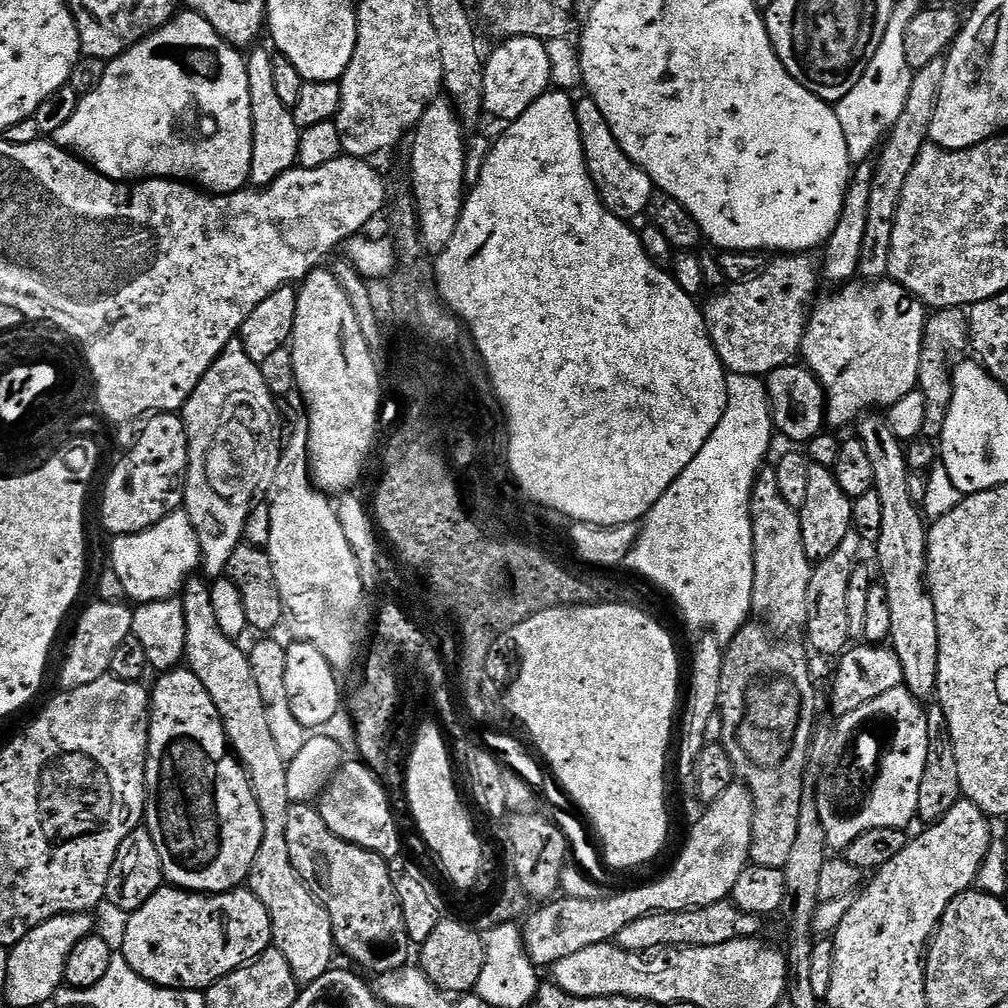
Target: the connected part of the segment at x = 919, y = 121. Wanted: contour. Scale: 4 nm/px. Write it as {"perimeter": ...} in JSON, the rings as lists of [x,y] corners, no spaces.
{"perimeter":[[[940,55],[932,59],[926,66],[919,68],[913,75],[911,88],[907,94],[902,114],[898,122],[889,131],[885,144],[879,151],[876,165],[873,167],[873,176],[870,192],[868,222],[892,223],[896,218],[897,208],[900,205],[902,189],[914,168],[918,154],[929,141],[929,130],[933,122],[933,110],[936,108],[936,100],[940,94],[942,78],[945,77],[945,62],[947,57]]]}

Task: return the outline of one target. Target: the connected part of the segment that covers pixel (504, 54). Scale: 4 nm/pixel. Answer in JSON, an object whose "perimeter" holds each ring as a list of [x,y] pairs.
{"perimeter":[[[513,36],[505,39],[485,61],[484,70],[484,108],[487,115],[491,114],[509,124],[517,120],[543,96],[552,84],[551,64],[548,58],[547,43],[543,40],[529,36]]]}

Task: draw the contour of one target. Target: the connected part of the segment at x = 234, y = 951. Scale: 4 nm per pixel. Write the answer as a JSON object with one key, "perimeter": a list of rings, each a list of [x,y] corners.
{"perimeter":[[[161,886],[127,920],[122,946],[126,963],[142,979],[162,988],[207,990],[222,977],[261,959],[273,947],[272,923],[268,911],[260,899],[244,886],[215,894],[186,892],[175,886]]]}

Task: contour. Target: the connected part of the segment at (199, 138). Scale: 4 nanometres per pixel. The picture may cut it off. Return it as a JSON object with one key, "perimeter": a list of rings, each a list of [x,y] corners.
{"perimeter":[[[184,10],[173,15],[168,23],[163,24],[151,36],[140,40],[132,48],[127,48],[115,60],[107,61],[104,73],[96,81],[95,88],[80,97],[80,105],[70,114],[70,122],[62,126],[54,137],[54,143],[66,152],[79,156],[85,164],[96,169],[106,178],[117,182],[143,182],[149,178],[154,180],[174,180],[187,182],[208,194],[229,196],[231,192],[241,191],[249,183],[251,174],[252,122],[250,108],[250,84],[247,82],[247,66],[245,57],[228,41],[224,40],[197,12]]]}

